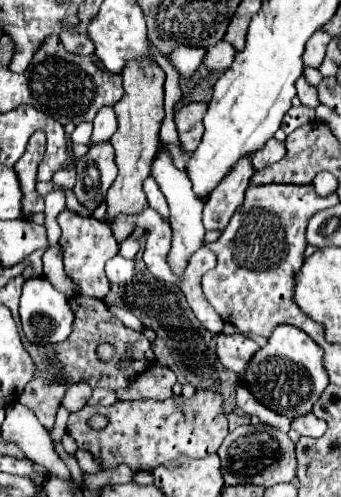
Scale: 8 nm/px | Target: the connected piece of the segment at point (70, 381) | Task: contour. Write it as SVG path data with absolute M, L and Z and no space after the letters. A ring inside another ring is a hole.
M78 297L78 303L70 303L72 311L74 311L74 331L70 335L70 339L66 343L60 343L60 347L48 347L48 349L40 349L38 345L30 343L24 335L22 335L22 343L24 349L30 353L30 357L34 359L34 363L38 363L38 367L42 367L42 375L38 379L34 379L30 383L30 393L22 393L20 395L20 403L26 405L28 409L32 409L38 417L38 421L44 425L46 431L50 431L54 427L56 421L56 411L64 399L64 393L68 389L68 385L74 385L78 381L86 381L90 387L102 387L102 389L122 389L128 387L134 381L134 375L138 375L138 371L142 371L148 361L142 357L138 357L140 349L144 349L144 337L136 339L132 337L138 331L128 331L128 327L116 319L104 305L102 301L94 299L94 297ZM100 343L114 343L114 345L136 345L132 351L132 363L124 363L122 359L114 361L114 363L102 363L96 359L96 347Z

